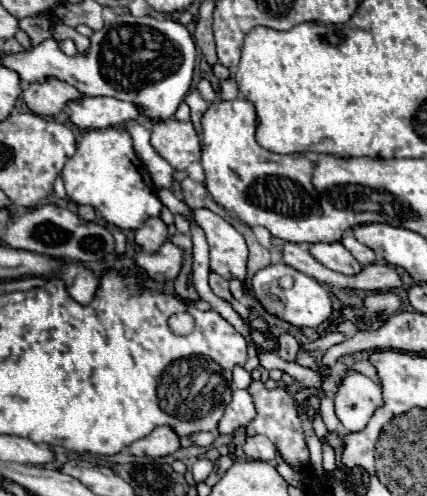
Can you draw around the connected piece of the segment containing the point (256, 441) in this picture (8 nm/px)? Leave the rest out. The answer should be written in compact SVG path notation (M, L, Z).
M254 435L254 437L248 437L246 443L244 443L244 453L250 457L250 459L260 459L260 461L272 461L274 455L276 455L276 447L272 445L272 441L264 435Z

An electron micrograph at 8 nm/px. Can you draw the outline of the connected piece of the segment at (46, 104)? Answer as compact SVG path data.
M48 79L46 83L32 83L22 93L22 99L26 101L32 113L54 117L60 111L64 111L70 101L82 99L82 93L64 81Z

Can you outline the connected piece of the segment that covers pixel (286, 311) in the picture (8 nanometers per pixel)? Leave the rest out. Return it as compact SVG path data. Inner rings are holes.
M268 265L264 267L262 271L258 271L252 279L252 289L254 289L254 295L256 299L264 305L264 309L296 327L318 327L322 325L324 321L330 319L332 315L332 305L330 305L330 295L326 291L324 285L320 285L316 279L308 277L308 275L302 275L298 273L296 269L288 267L288 265ZM284 275L290 275L292 283L288 289L284 289L280 285L280 279Z

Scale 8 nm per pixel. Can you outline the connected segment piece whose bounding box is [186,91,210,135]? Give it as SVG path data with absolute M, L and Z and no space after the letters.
M198 91L188 93L188 95L186 95L186 103L188 103L190 111L192 111L192 125L196 127L198 135L202 135L202 133L200 133L200 121L202 121L202 115L204 115L204 111L208 109L210 103L204 101L204 99L198 95Z

